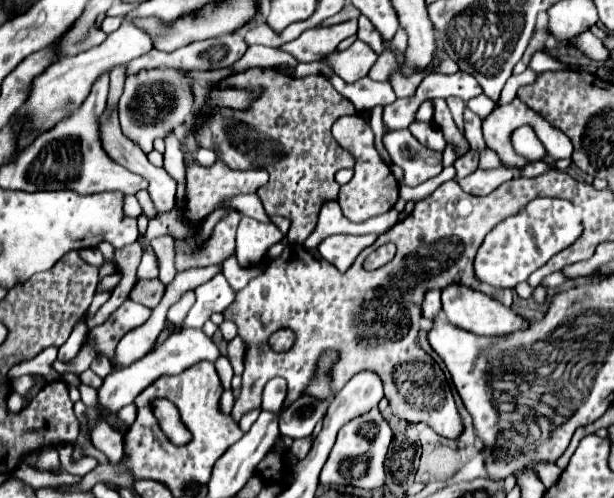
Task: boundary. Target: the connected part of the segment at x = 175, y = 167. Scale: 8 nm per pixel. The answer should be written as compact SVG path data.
M171 134L165 138L165 146L167 146L167 152L165 152L165 170L173 176L173 180L177 180L177 204L179 208L185 206L185 166L183 166L183 154L179 154L179 138L177 134Z

